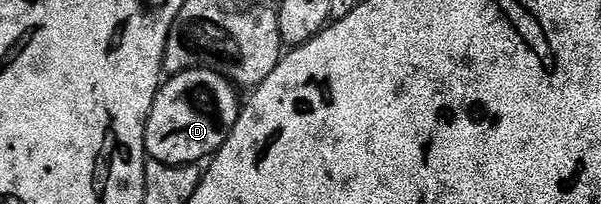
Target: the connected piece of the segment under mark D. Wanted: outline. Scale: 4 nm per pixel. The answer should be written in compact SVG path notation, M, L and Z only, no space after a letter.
M186 69L184 73L168 76L160 84L159 93L155 96L155 102L147 120L145 147L148 158L166 165L194 165L214 157L215 152L225 143L233 123L239 118L241 97L239 101L238 95L240 96L236 86L211 69Z

